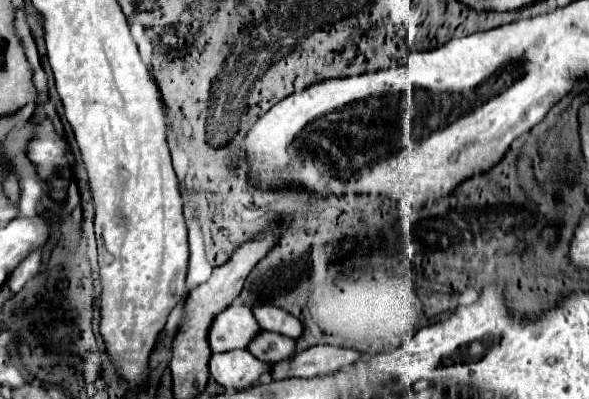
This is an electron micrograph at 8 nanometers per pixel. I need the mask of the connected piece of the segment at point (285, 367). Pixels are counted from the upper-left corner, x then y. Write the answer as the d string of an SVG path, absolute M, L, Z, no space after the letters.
M315 345L305 351L293 353L289 359L273 363L269 375L271 379L287 379L287 377L311 379L317 375L335 373L357 359L359 359L359 351L331 347L331 345Z

